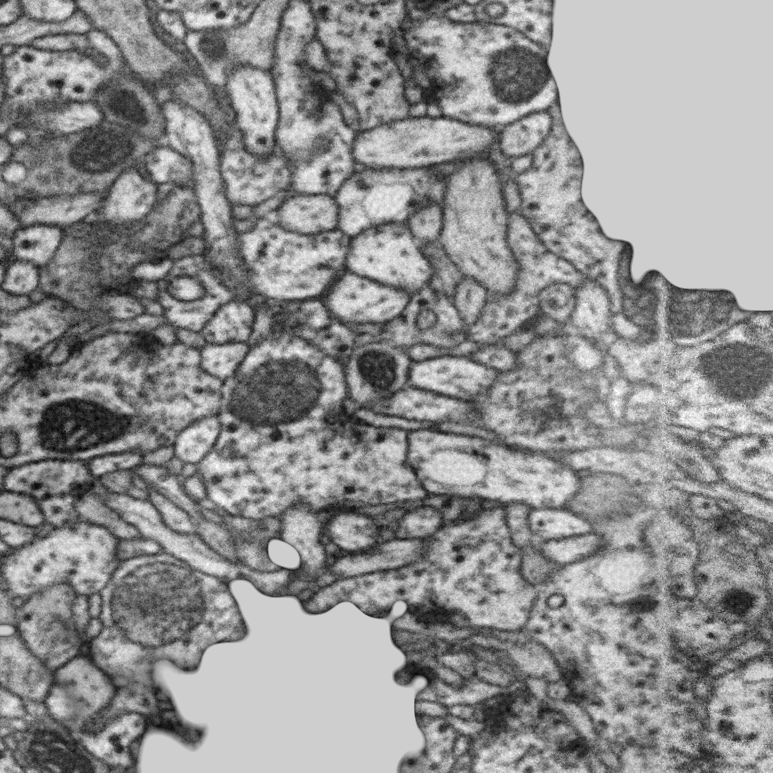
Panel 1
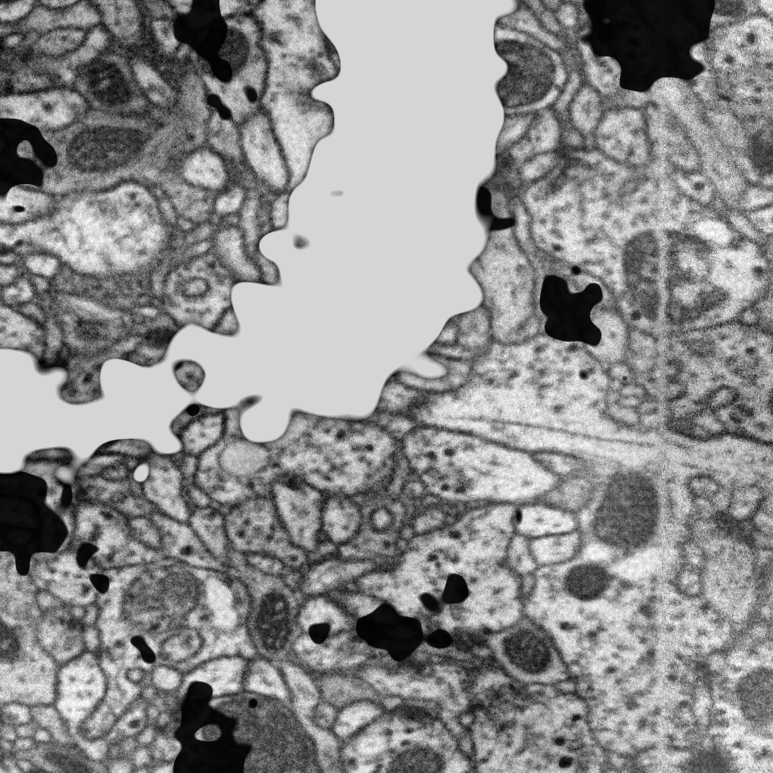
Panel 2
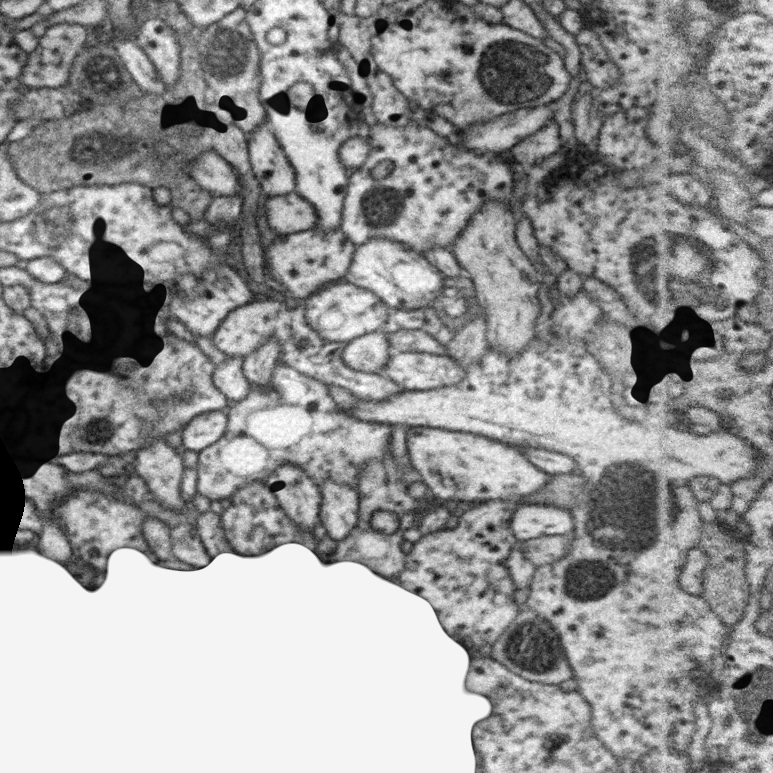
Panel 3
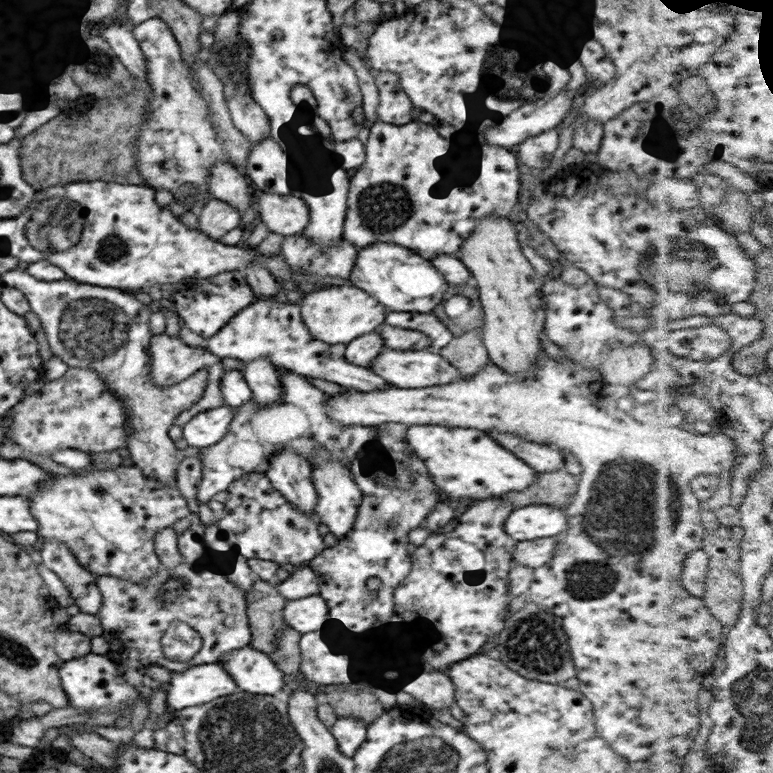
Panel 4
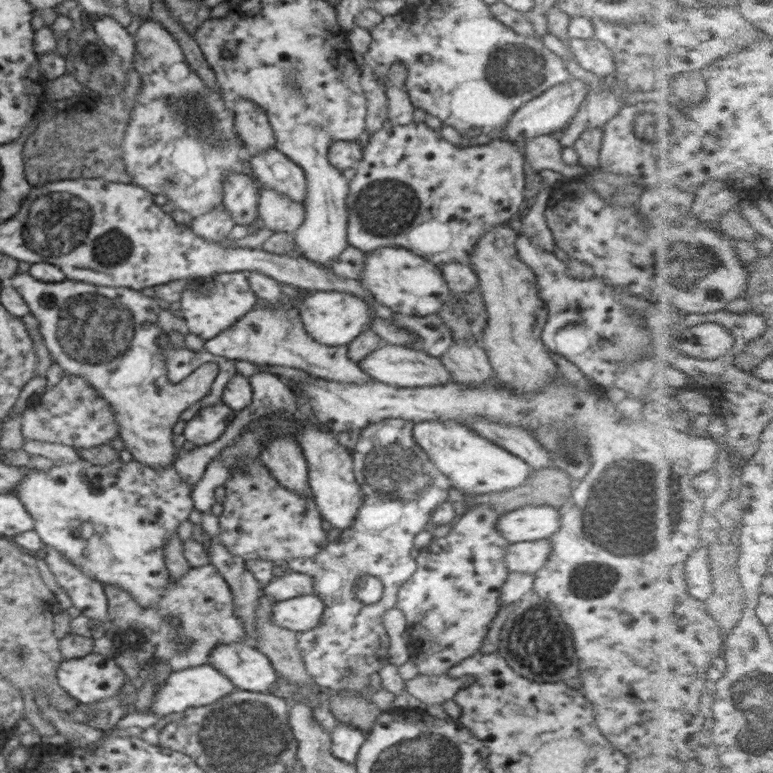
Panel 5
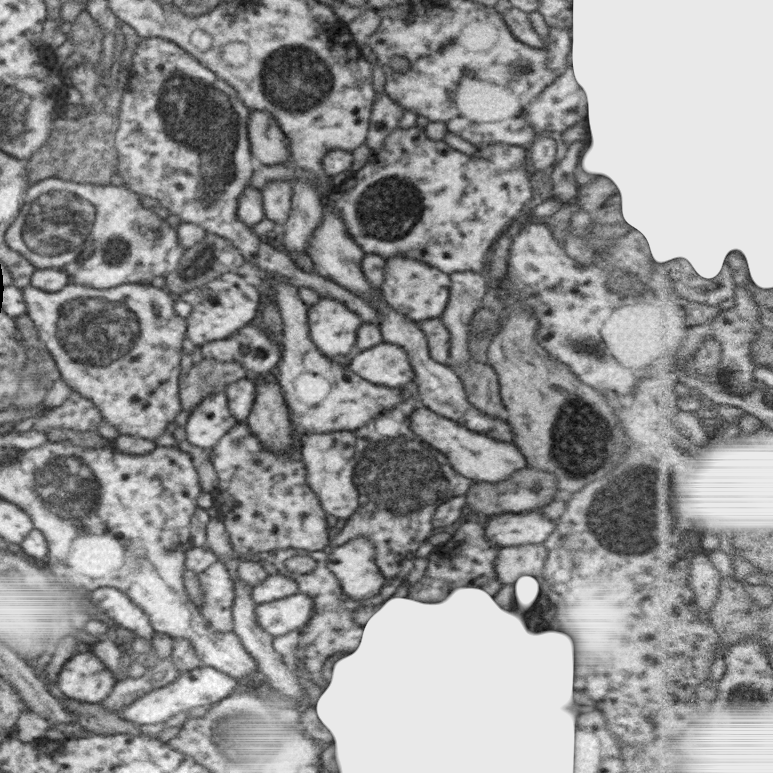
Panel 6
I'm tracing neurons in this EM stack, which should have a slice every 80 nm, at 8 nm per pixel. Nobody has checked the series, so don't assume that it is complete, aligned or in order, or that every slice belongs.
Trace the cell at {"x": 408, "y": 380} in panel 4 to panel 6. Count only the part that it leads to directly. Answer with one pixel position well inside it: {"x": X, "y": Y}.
{"x": 387, "y": 365}

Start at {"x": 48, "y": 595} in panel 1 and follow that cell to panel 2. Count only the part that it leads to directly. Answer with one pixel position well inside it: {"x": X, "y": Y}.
{"x": 60, "y": 634}

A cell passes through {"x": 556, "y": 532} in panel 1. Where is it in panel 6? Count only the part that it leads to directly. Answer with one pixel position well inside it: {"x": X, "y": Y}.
{"x": 528, "y": 528}

